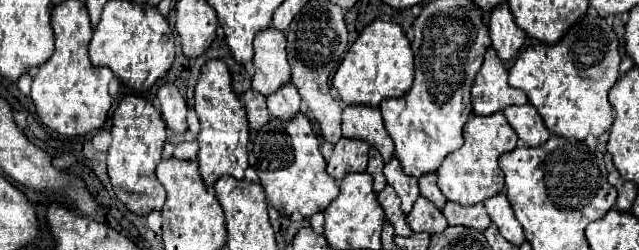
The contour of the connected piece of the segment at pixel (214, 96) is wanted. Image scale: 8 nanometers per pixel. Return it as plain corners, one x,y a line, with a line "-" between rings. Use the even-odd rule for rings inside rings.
211,60
201,68
197,86
195,86
195,112
201,122
201,132
197,136
199,142
199,174
205,184
215,184
217,178
229,174
233,178
243,178
247,160
247,142
249,142
249,122
245,106
233,90
231,72
225,62

